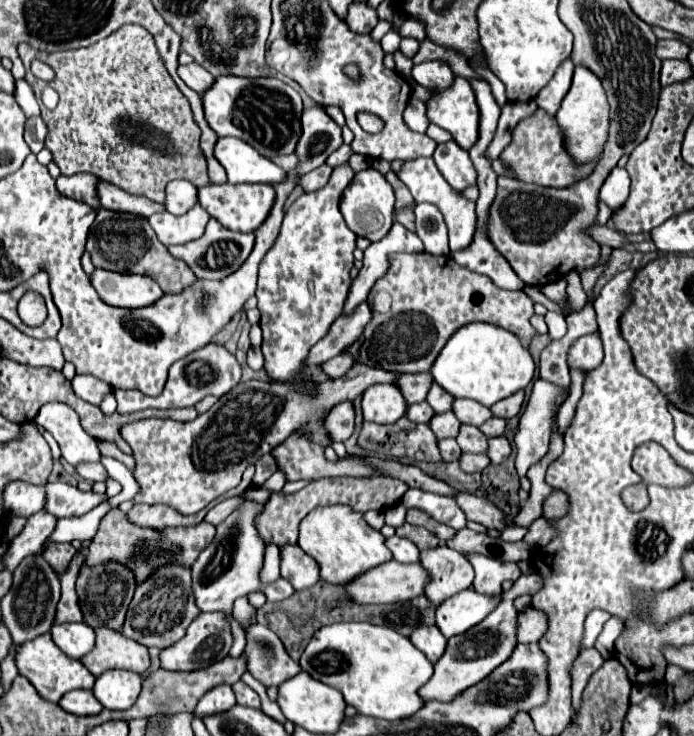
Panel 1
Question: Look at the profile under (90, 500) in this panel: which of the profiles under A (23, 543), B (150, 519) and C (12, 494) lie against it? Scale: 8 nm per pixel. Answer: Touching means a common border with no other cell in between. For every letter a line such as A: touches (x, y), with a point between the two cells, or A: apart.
A: touches (51, 513)
B: apart
C: touches (45, 497)

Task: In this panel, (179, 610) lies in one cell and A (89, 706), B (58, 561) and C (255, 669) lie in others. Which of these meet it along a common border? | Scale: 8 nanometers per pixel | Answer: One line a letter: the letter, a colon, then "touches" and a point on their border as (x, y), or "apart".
A: apart
B: apart
C: apart

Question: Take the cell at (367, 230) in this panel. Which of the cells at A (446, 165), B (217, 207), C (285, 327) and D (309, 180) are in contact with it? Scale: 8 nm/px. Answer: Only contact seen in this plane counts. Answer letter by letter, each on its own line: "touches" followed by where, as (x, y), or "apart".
A: apart
B: apart
C: touches (339, 208)
D: apart

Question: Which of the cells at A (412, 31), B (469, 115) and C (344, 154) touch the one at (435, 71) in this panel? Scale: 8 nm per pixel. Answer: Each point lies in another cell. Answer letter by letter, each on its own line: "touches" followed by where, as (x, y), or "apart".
A: apart
B: touches (444, 90)
C: apart

